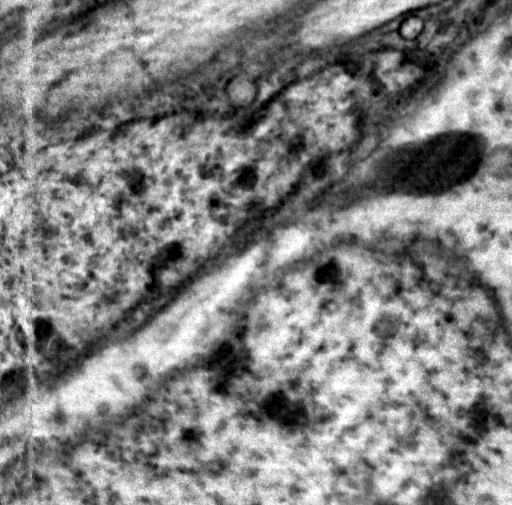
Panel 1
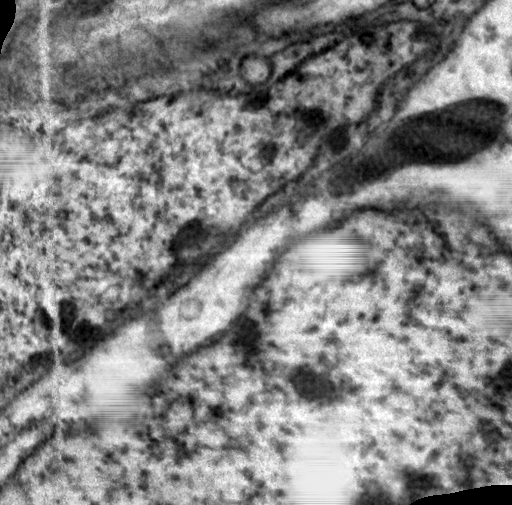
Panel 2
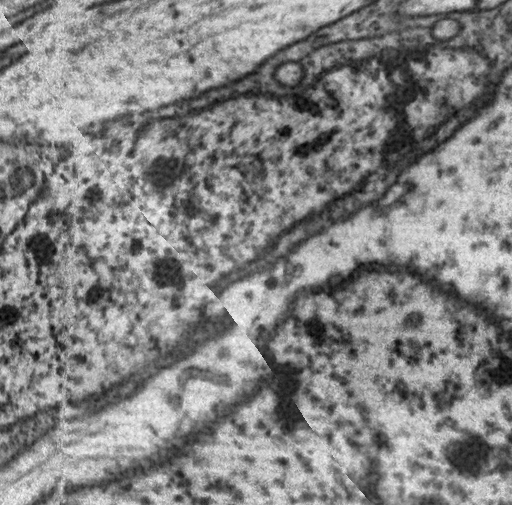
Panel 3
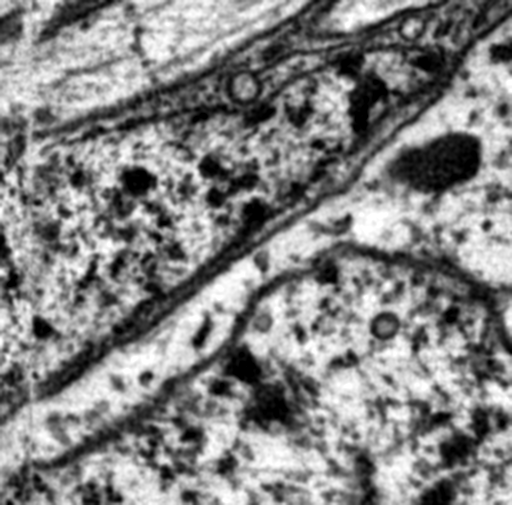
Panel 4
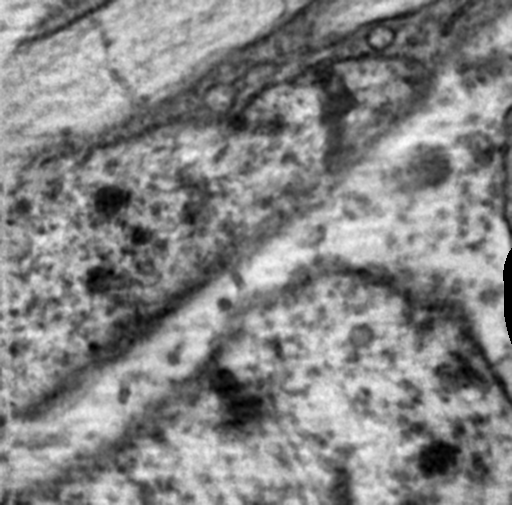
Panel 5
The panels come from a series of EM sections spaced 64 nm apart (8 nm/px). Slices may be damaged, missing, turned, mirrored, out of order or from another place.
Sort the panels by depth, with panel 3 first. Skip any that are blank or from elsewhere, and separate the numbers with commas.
3, 5, 4, 1, 2

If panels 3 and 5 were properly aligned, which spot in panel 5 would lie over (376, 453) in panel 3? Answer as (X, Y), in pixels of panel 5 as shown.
(343, 464)

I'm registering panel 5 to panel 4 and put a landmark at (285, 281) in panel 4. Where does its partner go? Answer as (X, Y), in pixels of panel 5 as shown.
(260, 295)

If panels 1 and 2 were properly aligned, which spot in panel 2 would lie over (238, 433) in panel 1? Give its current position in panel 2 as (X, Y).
(266, 408)

